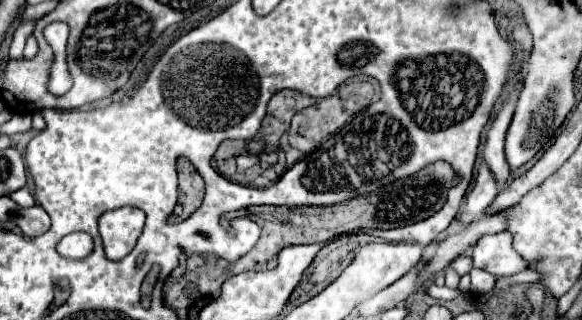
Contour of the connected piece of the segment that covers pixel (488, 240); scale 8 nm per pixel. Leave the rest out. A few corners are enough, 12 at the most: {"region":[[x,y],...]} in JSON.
{"region":[[509,231],[483,235],[473,265],[495,277],[535,267],[513,251]]}

